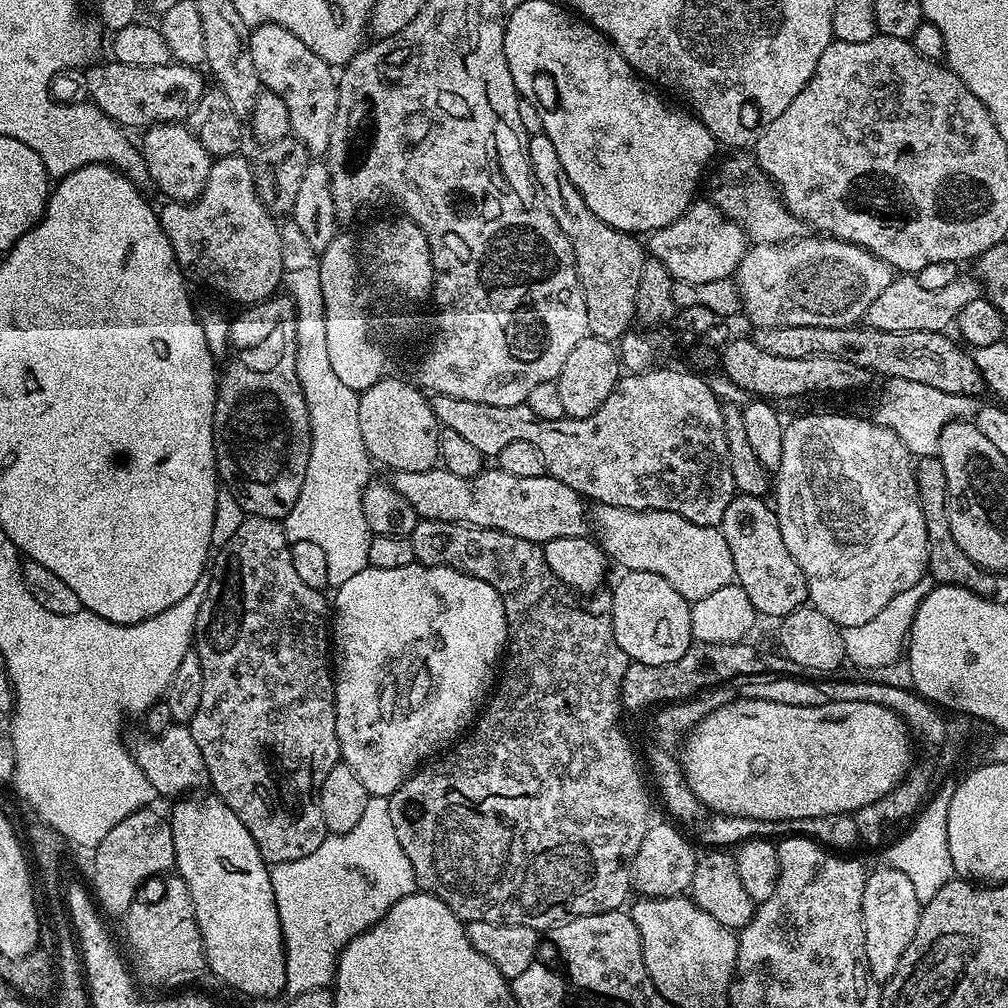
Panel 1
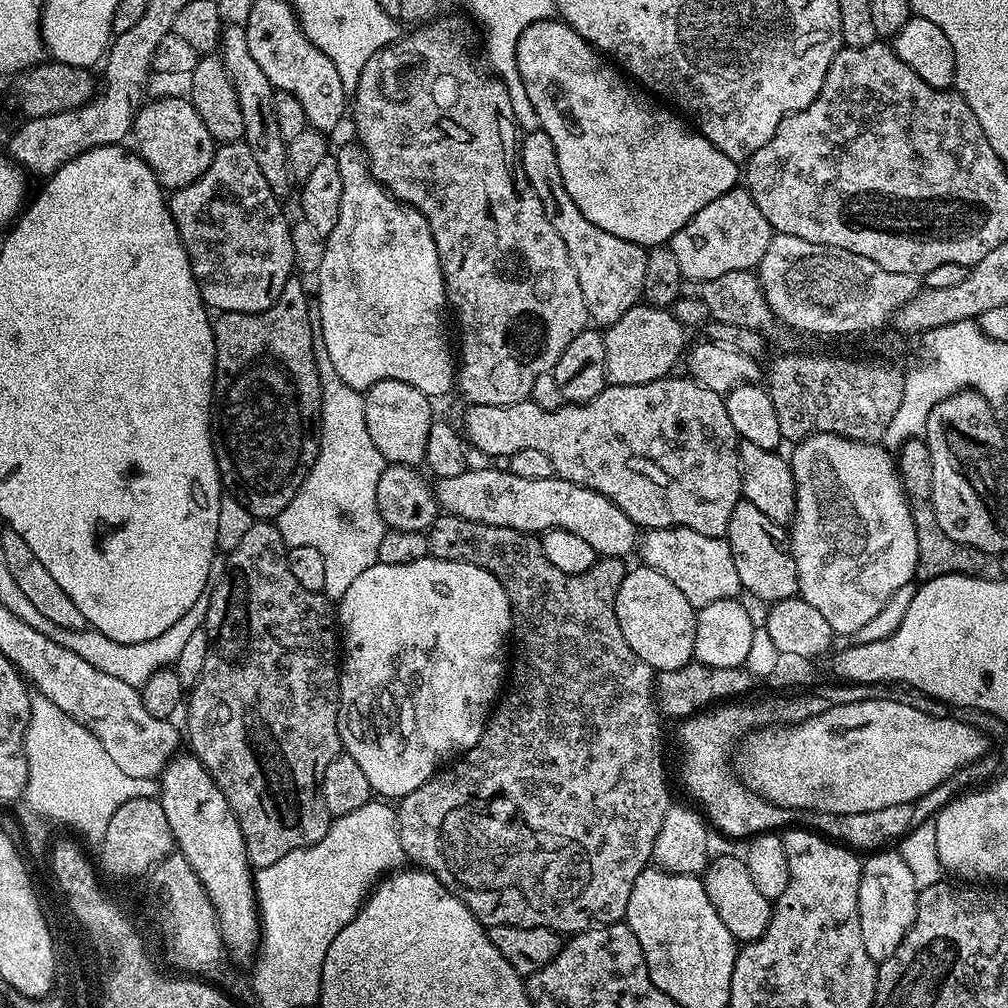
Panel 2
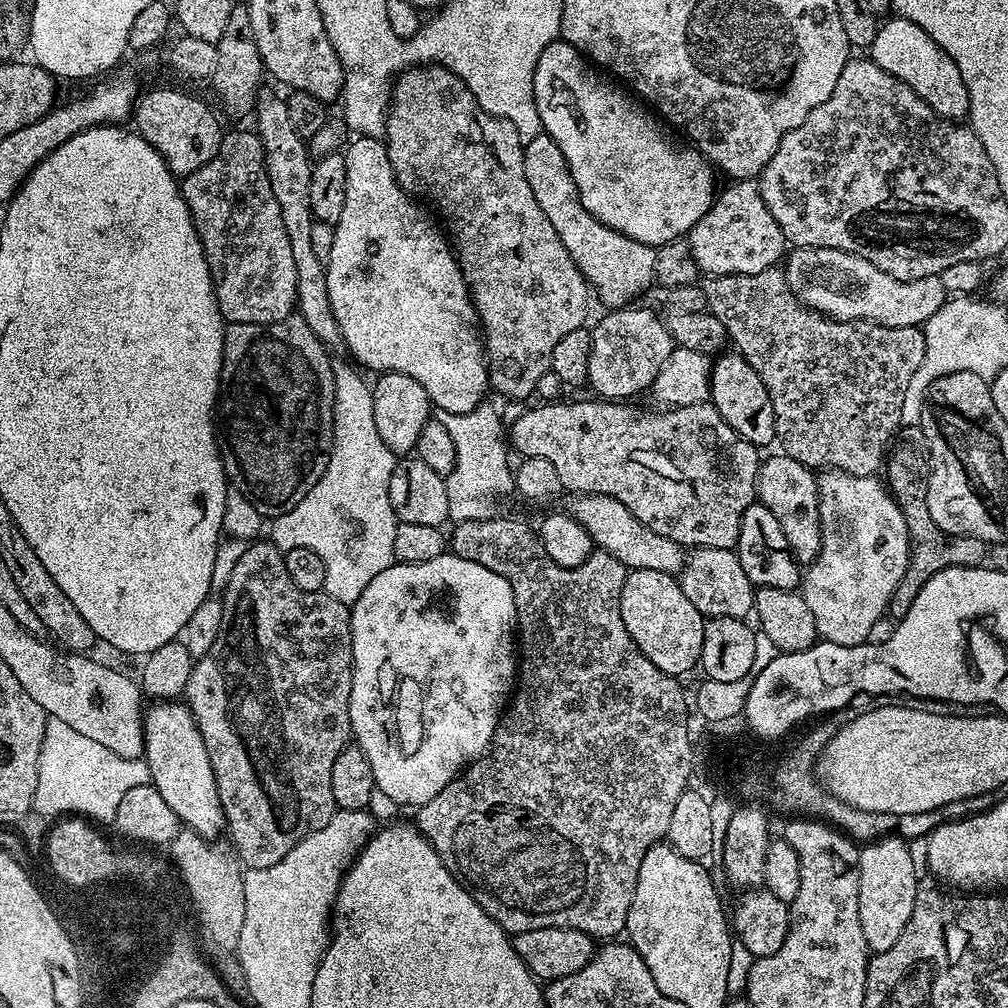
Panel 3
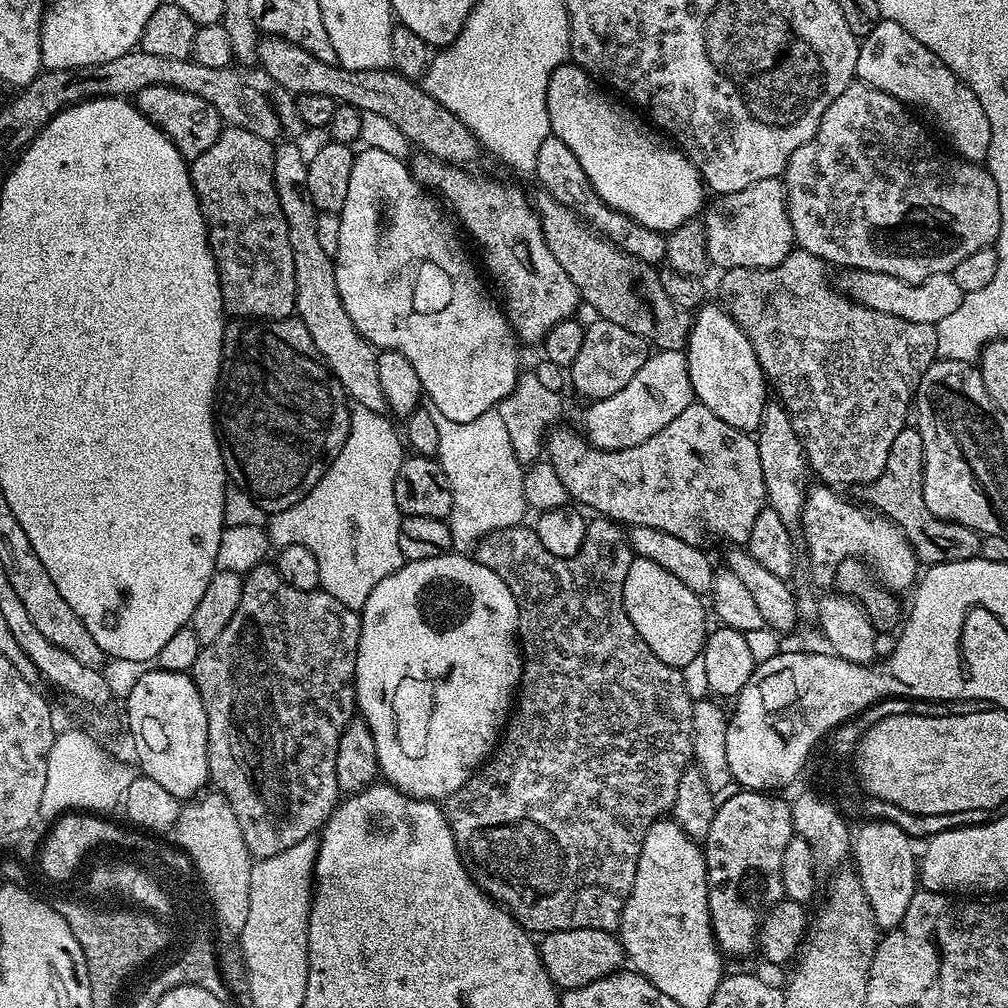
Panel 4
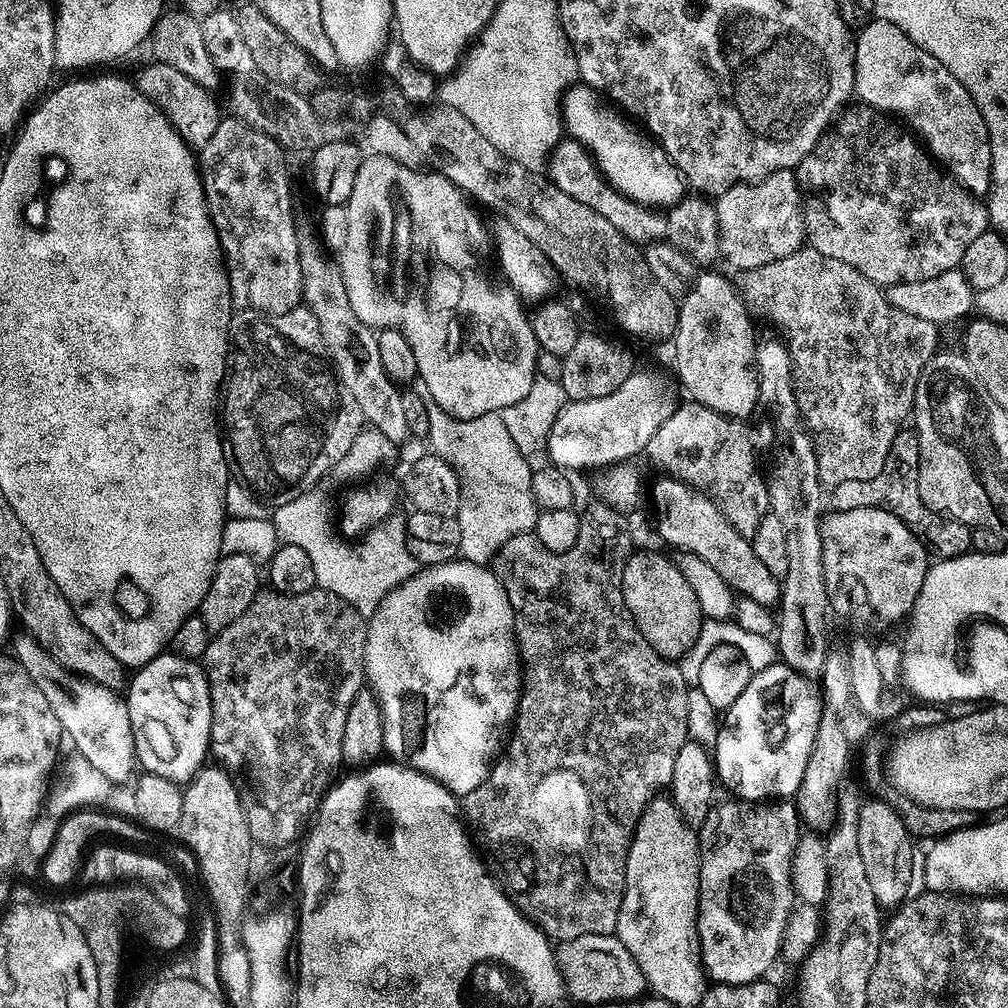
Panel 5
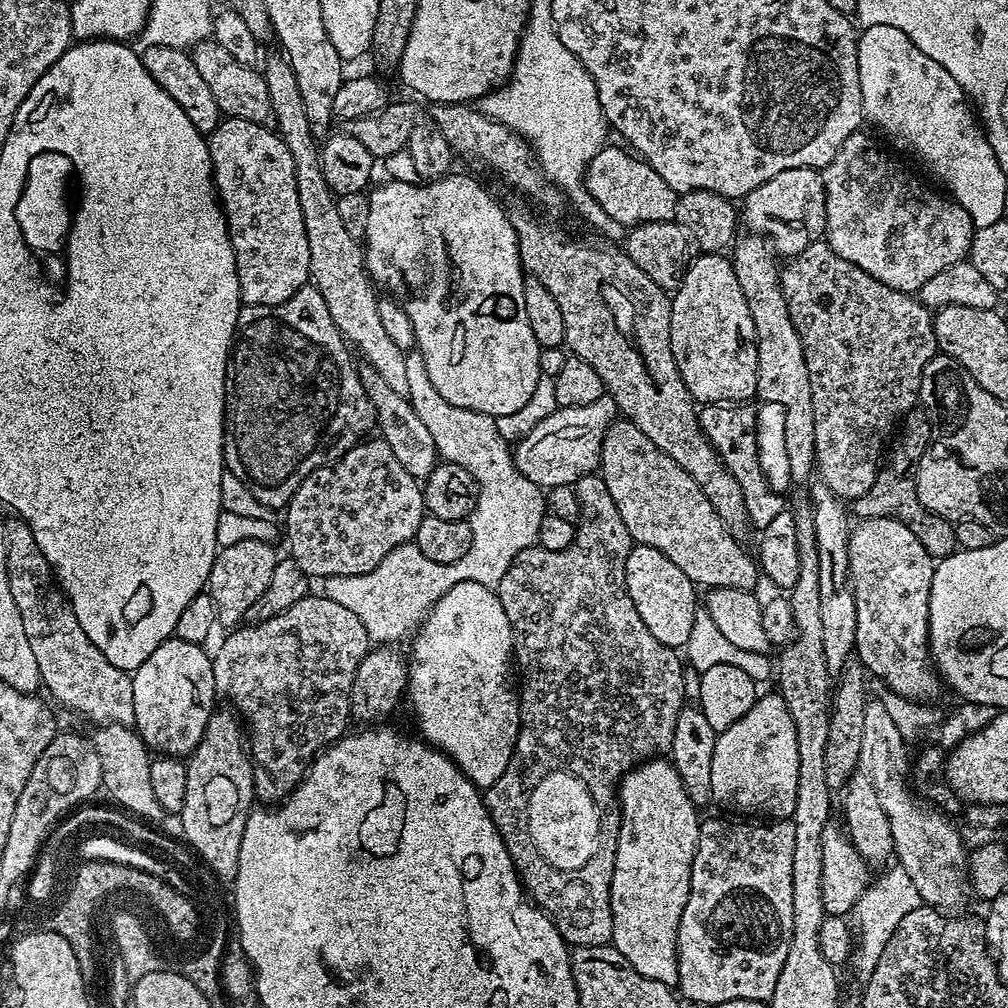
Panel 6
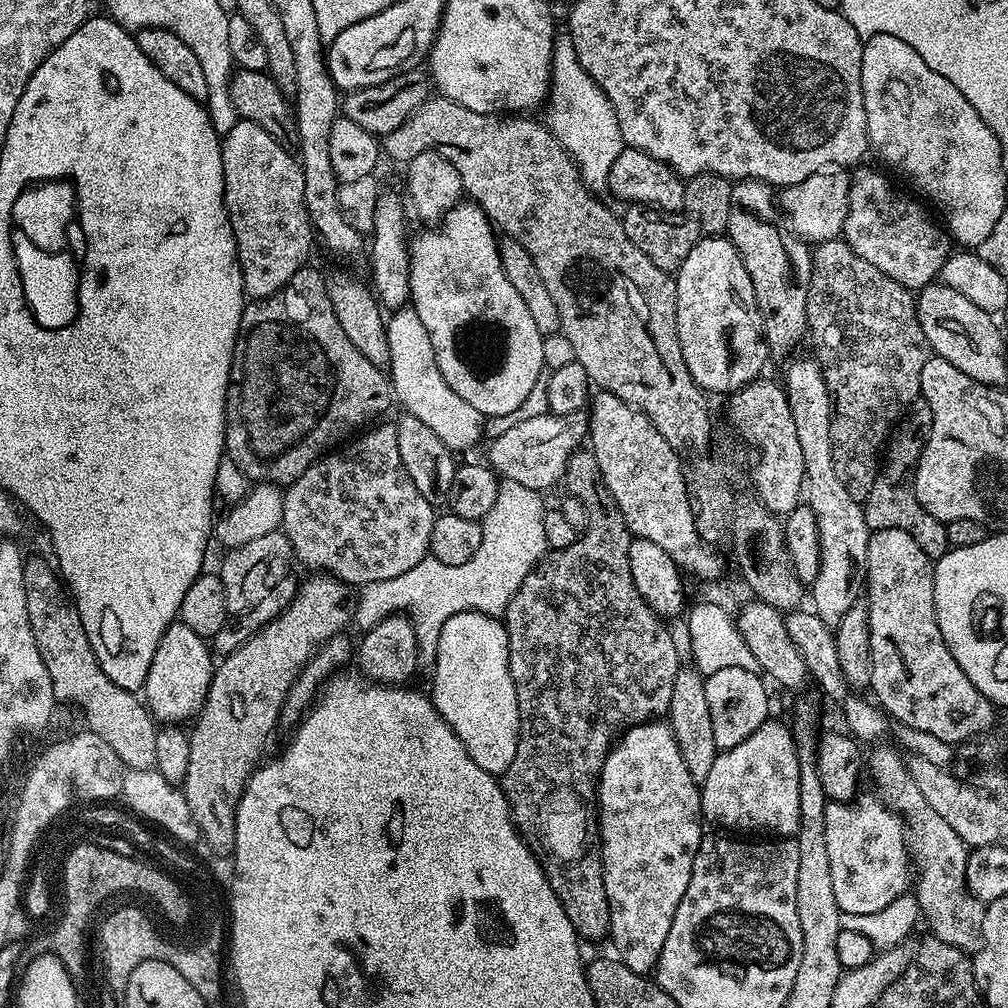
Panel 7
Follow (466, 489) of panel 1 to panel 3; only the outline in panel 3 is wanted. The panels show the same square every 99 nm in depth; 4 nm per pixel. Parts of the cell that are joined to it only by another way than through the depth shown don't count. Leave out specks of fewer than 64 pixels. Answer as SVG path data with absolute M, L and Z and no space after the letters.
M576 494L569 500L572 501L566 505L568 515L582 524L599 551L618 558L618 562L622 562L625 568L676 574L684 567L686 549L678 542L670 542L670 538L662 538L662 534L650 530L650 526L638 522L638 518L634 518L634 514L630 514L630 510L622 506L622 502L600 494Z

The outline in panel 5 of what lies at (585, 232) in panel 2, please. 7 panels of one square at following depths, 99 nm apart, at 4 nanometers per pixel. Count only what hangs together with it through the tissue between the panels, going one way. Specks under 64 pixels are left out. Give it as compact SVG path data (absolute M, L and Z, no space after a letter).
M561 139L560 143L552 149L546 165L546 175L554 186L558 186L558 190L570 194L570 198L574 198L585 206L590 206L590 210L602 214L602 218L606 218L606 222L610 222L610 226L614 226L614 230L618 230L618 234L622 234L633 244L647 246L663 241L667 237L667 215L663 211L637 200L631 200L629 196L623 196L613 184L609 184L600 175L596 161L577 140Z

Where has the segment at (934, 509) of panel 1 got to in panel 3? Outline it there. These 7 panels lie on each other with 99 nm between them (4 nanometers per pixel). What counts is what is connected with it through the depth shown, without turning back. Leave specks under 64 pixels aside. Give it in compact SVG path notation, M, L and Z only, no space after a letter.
M905 424L897 431L886 456L886 487L898 502L898 510L902 510L902 518L906 518L908 531L908 565L906 574L902 574L902 582L898 582L898 590L890 594L887 615L899 622L910 610L914 598L918 598L918 590L926 586L934 574L947 568L978 568L987 561L988 545L973 536L955 536L938 526L934 518L930 518L930 502L928 501L928 483L932 473L930 462L930 446L926 442L926 434L919 424Z

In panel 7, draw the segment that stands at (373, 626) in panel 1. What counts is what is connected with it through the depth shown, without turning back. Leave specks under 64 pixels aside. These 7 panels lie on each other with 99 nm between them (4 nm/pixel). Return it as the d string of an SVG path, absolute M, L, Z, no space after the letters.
M459 612L451 616L446 622L446 626L442 626L442 634L438 638L438 654L436 655L436 666L430 673L432 679L432 692L430 691L430 699L436 708L438 715L448 723L454 730L454 734L458 734L458 738L462 742L462 746L466 746L466 750L470 754L470 758L474 758L474 762L478 762L478 766L482 766L482 770L486 770L494 777L499 777L510 766L517 753L517 742L520 740L520 711L517 704L517 691L514 690L513 676L510 674L510 666L508 665L508 630L503 623L495 616L487 616L485 612Z

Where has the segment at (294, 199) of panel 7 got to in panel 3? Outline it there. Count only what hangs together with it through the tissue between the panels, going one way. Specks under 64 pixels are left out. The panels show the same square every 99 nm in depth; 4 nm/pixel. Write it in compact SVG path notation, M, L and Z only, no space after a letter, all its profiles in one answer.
M225 131L220 137L218 154L202 170L183 177L179 185L202 242L216 301L225 321L273 324L293 315L298 270L294 270L290 237L286 235L274 190L270 190L270 178L266 178L262 142L255 131Z

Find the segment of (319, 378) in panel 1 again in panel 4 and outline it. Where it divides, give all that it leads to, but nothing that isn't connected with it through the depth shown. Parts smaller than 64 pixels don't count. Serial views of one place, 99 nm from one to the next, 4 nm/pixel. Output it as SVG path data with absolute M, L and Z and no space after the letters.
M353 407L346 442L342 442L342 450L338 450L314 490L294 506L267 517L271 543L277 549L295 544L307 546L310 554L318 558L320 588L347 608L363 608L370 590L406 563L398 546L402 513L394 498L402 436L391 422L387 415Z

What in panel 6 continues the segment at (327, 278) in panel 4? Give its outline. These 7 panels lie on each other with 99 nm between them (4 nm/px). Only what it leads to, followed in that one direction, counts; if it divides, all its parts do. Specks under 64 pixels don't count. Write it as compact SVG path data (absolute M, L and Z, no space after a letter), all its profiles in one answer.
M361 367L359 374L362 386L376 411L375 427L378 432L380 428L379 435L388 443L390 450L394 450L394 458L402 462L406 474L417 478L427 478L438 463L433 435L426 430L425 423L418 418L408 397L394 394L394 390L390 390L390 386L386 386L386 382L382 382L382 378L378 378L378 374L372 368Z

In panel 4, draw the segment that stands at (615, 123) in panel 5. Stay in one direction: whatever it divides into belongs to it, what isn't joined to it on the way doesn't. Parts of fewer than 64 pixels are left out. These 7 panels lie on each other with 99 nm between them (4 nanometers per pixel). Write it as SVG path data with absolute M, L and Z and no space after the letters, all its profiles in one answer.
M575 62L559 64L546 90L551 135L562 138L562 142L570 146L582 170L586 170L590 186L594 186L606 206L634 218L634 222L650 230L665 234L688 220L697 219L706 204L706 185L692 157L669 143L627 103L615 104L607 94Z

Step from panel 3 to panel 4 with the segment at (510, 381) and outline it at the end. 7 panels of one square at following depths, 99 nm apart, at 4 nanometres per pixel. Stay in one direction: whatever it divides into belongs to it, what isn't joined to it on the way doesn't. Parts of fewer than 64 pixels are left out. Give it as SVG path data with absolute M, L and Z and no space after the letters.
M427 154L414 156L410 160L412 177L443 197L463 231L465 228L476 239L489 274L504 287L502 304L517 337L525 345L539 345L558 322L573 319L577 315L576 307L582 304L580 291L570 282L570 274L558 266L558 258L554 258L550 246L546 246L540 217L529 197L528 200L524 197L523 190L500 180L471 176L468 173L471 171Z

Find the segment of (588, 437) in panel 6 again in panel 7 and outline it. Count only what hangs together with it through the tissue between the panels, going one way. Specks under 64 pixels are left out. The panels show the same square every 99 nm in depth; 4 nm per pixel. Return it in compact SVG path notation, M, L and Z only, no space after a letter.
M583 411L565 416L544 416L527 419L511 427L506 434L493 439L488 445L487 463L497 477L518 482L518 486L545 490L559 481L566 470L570 454L585 443L588 435L588 417Z

